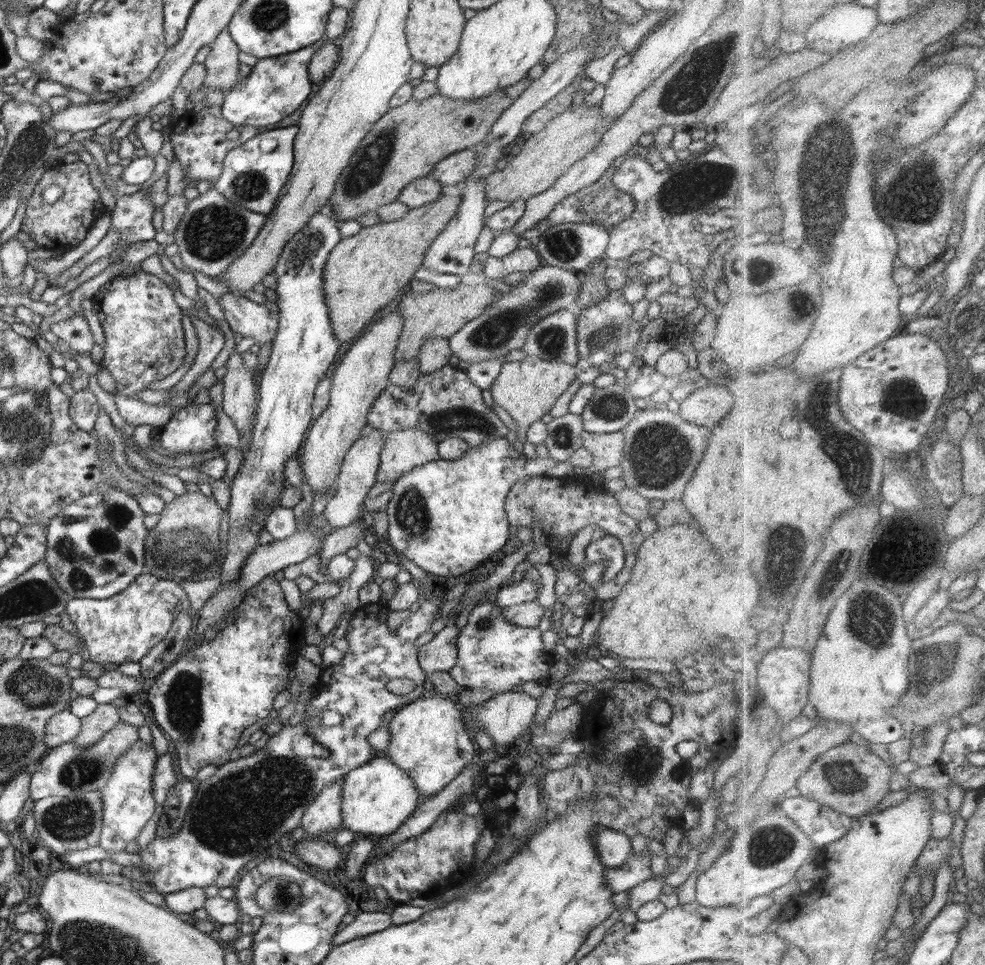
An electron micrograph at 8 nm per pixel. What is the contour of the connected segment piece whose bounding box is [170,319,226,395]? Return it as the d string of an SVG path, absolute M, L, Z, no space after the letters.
M201 319L192 321L192 324L198 337L198 354L196 354L196 361L183 376L182 380L170 390L175 395L178 392L190 390L198 378L211 368L220 350L224 348L224 341L226 340L221 329L216 327L216 325L210 326Z

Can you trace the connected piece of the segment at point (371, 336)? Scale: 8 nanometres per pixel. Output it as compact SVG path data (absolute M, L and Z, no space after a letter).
M394 311L386 316L384 315L376 324L370 324L366 333L360 334L360 336L356 337L350 343L350 347L346 350L346 355L340 360L340 364L334 368L328 406L311 423L310 428L307 430L305 441L300 448L298 458L302 474L304 474L313 492L318 491L326 494L330 486L335 486L343 458L354 444L354 441L358 440L360 429L368 425L368 411L370 411L372 403L376 401L376 397L384 392L384 389L390 383L389 374L395 366L394 350L396 350L396 344L398 344L398 336L402 332L402 326L404 326L404 317L402 317L400 311Z

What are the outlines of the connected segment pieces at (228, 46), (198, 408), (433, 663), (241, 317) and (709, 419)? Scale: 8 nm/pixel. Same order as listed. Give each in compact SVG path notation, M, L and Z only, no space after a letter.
M227 29L222 30L210 45L212 48L203 62L207 72L203 84L214 91L232 90L242 80L238 80L241 63L238 58L238 45Z
M190 402L186 407L175 409L171 419L163 426L160 446L172 456L218 448L214 439L216 425L214 406Z
M455 614L431 642L419 647L418 660L426 671L426 676L434 672L448 672L456 664L459 631L455 628L454 621L457 617L458 614Z
M232 291L217 298L224 310L224 318L231 330L243 337L254 338L260 346L266 341L273 342L278 331L278 316L248 297L236 296Z
M723 383L700 387L681 402L679 415L690 424L711 429L728 415L734 401L734 394Z

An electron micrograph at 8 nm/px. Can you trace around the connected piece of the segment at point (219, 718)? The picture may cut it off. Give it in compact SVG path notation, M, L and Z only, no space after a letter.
M274 576L267 577L265 580L262 580L262 583L254 586L246 594L242 604L237 607L237 612L238 614L236 614L232 624L222 628L210 641L203 642L198 646L193 646L186 650L186 652L180 654L178 659L172 663L172 666L164 669L153 681L150 681L146 687L148 691L148 702L150 702L150 708L152 709L150 716L152 716L156 724L164 730L164 733L170 737L171 746L174 746L175 751L177 751L176 771L178 771L178 774L181 774L181 777L187 779L194 779L198 771L204 768L204 766L208 766L208 764L215 764L219 767L231 761L234 757L238 739L241 733L244 732L244 729L258 722L258 720L269 716L268 714L274 710L273 703L276 696L289 688L293 679L296 658L299 656L301 647L305 645L306 628L303 624L303 620L300 619L300 615L298 615L296 611L292 611L288 607L279 582Z

